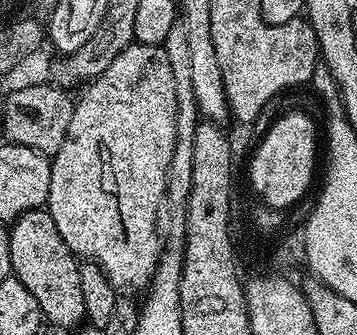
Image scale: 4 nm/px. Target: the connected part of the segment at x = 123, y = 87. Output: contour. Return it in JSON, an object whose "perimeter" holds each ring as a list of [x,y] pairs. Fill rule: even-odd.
{"perimeter":[[[135,41],[86,87],[89,88],[82,93],[81,100],[74,102],[67,137],[63,137],[63,145],[49,165],[51,189],[47,210],[67,249],[71,249],[78,260],[94,263],[122,296],[133,297],[136,291],[149,290],[163,246],[159,220],[163,215],[167,173],[177,140],[175,73],[171,61],[167,61],[164,46]]]}

